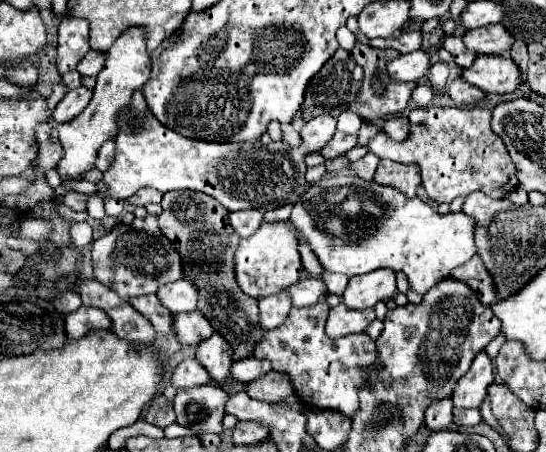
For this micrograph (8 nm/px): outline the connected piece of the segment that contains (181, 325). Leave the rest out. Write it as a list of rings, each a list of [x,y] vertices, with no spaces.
[[[187,311],[187,313],[175,315],[173,331],[181,345],[195,347],[197,343],[201,343],[203,339],[207,339],[213,333],[213,327],[211,327],[209,319],[203,317],[201,311]]]

